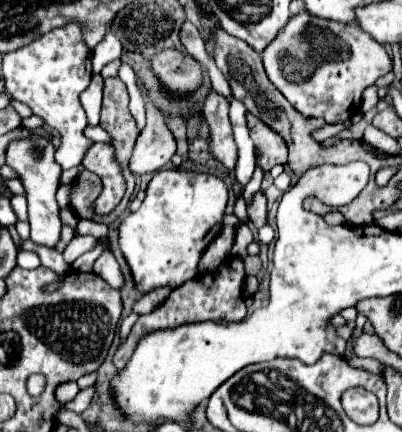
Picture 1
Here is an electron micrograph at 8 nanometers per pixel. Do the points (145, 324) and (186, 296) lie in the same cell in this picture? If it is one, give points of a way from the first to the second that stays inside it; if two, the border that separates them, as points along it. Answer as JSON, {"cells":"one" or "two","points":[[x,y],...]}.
{"cells":"one","points":[[168,307]]}

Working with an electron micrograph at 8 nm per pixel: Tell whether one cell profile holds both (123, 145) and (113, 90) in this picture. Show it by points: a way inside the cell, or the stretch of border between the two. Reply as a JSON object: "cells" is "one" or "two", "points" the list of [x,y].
{"cells":"one","points":[[120,120]]}

